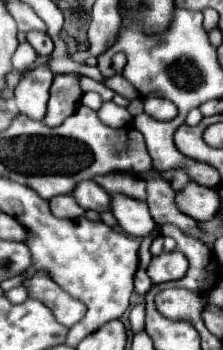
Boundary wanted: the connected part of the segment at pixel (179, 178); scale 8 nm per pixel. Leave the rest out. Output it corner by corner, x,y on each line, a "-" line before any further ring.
169,170
169,172
163,172
161,176
163,176
165,180
169,180
169,182
173,184
173,188
177,188
177,190
179,190
183,184
189,182
189,176
183,174
181,170

